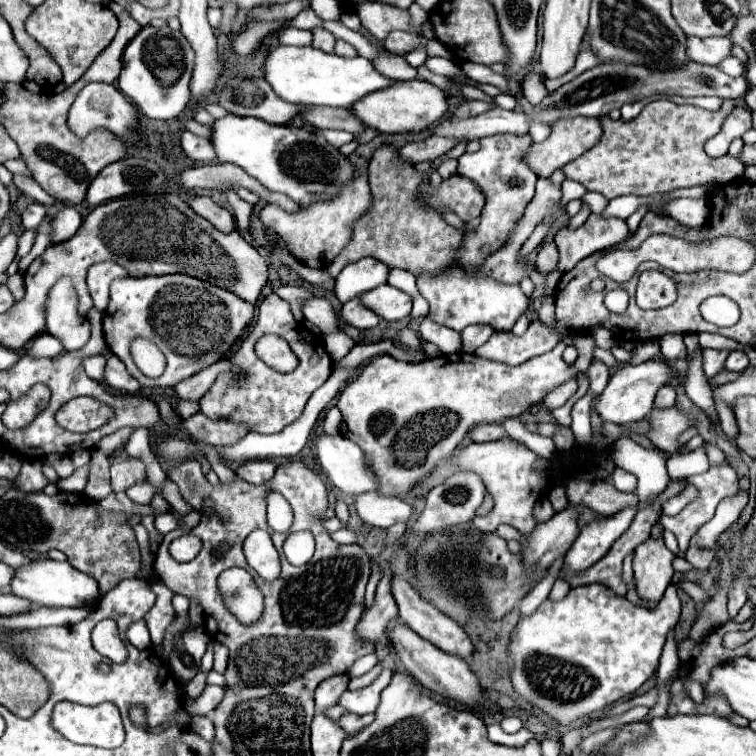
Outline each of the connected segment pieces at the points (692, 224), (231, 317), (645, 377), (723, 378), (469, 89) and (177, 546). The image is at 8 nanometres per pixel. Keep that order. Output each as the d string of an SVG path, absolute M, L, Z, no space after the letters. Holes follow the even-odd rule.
M674 199L664 207L664 213L690 229L698 229L706 225L706 219L710 217L710 205L708 199Z
M174 273L160 277L124 277L110 287L110 305L104 311L104 337L110 351L126 365L128 373L138 379L142 387L174 387L196 371L220 361L242 335L244 327L254 317L254 305L242 301L238 295L200 281L190 275ZM130 337L148 337L166 355L166 371L150 379L142 375L130 359Z
M644 361L640 365L620 365L616 369L616 373L610 377L602 395L598 395L596 413L600 415L602 421L618 423L618 425L626 425L626 423L644 419L654 407L656 389L666 385L670 375L672 375L672 369L664 361Z
M725 370L716 376L709 378L708 383L711 388L718 387L720 385L724 385L728 382L736 380L738 377L740 377L740 375L742 375L741 372L730 372Z
M460 85L458 87L460 93L464 95L464 99L482 99L482 101L492 101L492 97L488 97L484 91L480 91L476 85Z
M187 534L176 538L169 546L169 552L176 561L192 561L198 551L200 551L202 543L200 539L192 534Z

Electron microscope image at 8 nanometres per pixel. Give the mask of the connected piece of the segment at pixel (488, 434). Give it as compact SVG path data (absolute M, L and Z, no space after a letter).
M498 423L478 425L478 427L474 427L470 431L470 439L472 441L478 441L478 443L484 443L484 441L500 441L500 439L506 439L506 437L508 437L508 433Z

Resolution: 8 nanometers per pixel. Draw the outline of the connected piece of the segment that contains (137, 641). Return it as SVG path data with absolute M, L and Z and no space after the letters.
M134 621L128 629L126 629L126 639L136 647L136 649L148 649L150 647L150 635L148 635L148 627L146 623Z

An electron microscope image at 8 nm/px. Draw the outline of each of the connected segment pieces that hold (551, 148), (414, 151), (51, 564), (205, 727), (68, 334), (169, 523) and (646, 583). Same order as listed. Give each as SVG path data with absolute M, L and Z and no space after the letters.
M570 117L570 119L558 119L552 125L550 137L542 143L532 143L528 147L528 151L524 153L526 163L535 172L538 177L548 178L556 169L560 169L562 165L570 163L572 159L580 157L582 153L586 153L590 147L594 147L598 143L602 135L600 129L600 121L598 119L590 119L590 117Z
M428 137L422 141L412 141L404 147L398 149L398 157L402 157L402 161L416 165L422 161L434 161L440 155L444 155L446 151L450 151L456 145L456 141L446 141L444 137Z
M36 559L28 565L22 565L22 569L16 569L12 579L12 593L46 607L84 607L100 597L98 583L92 577L80 573L68 561L54 559Z
M194 715L192 717L192 723L190 723L190 729L194 733L198 733L200 737L204 737L206 741L214 741L214 725L208 717L204 715Z
M68 277L56 281L46 297L46 329L58 337L66 351L82 349L90 339L90 323L78 313L78 295Z
M166 512L154 518L154 525L157 531L162 536L165 536L167 533L177 529L179 522L172 513Z
M648 539L634 551L634 579L636 579L636 593L642 601L660 601L672 575L672 559L674 553L666 549L662 539Z

